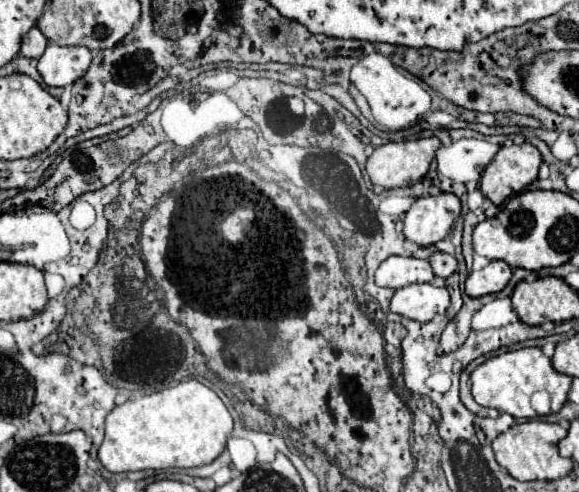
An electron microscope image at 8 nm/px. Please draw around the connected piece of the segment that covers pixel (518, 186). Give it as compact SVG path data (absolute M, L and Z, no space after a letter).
M531 143L501 147L481 177L481 191L495 205L519 193L525 185L537 179L543 157Z

